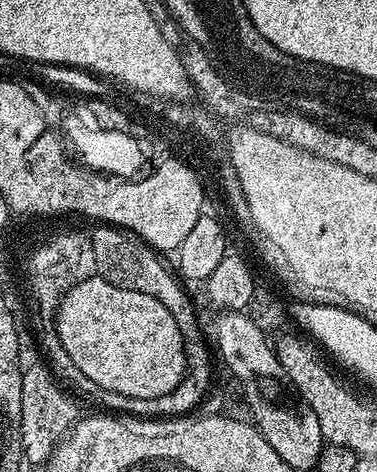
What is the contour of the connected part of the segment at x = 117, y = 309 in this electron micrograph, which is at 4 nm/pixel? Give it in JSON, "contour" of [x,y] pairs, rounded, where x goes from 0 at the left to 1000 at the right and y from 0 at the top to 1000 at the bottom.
{"contour":[[[255,583],[172,621],[146,669],[146,686],[162,733],[196,773],[215,784],[215,792],[284,828],[305,828],[316,839],[393,847],[448,835],[485,807],[496,786],[488,697],[467,669],[448,665],[448,657],[438,657],[438,648],[427,648],[427,640],[395,623],[321,614],[321,606],[300,606]]]}

